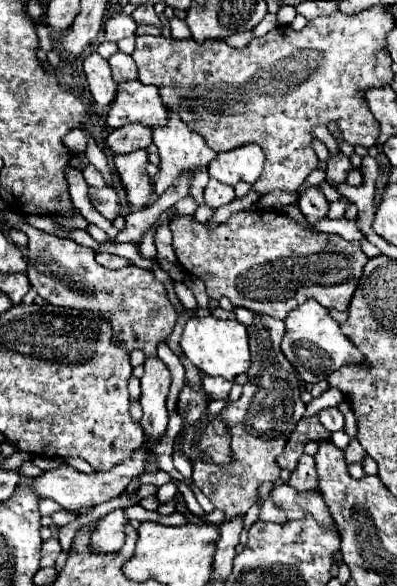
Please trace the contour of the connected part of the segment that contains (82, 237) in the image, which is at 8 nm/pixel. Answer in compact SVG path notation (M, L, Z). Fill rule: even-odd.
M76 229L76 231L70 231L66 237L72 239L72 241L78 241L80 245L86 245L86 247L90 247L90 249L94 249L94 251L100 251L100 247L104 245L104 243L94 241L88 231L78 231L78 229Z

